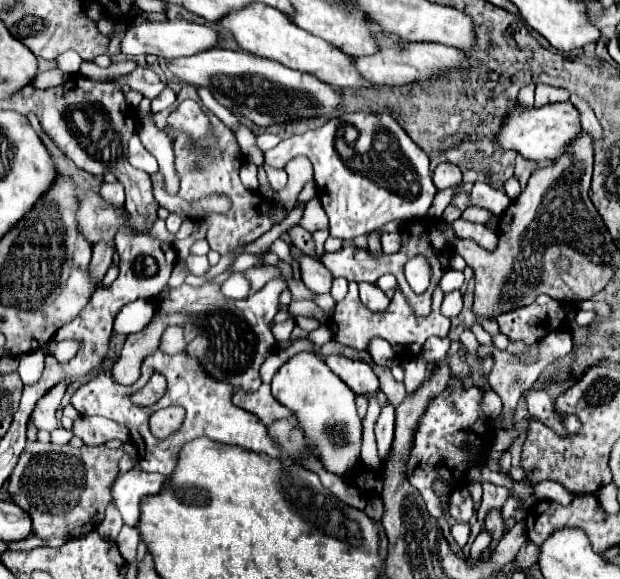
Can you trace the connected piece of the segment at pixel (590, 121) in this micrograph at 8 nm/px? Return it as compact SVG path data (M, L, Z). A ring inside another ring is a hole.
M572 95L570 101L576 105L576 109L578 109L580 115L582 115L582 129L584 129L586 133L590 133L590 137L592 137L594 143L596 143L596 141L602 141L602 125L598 123L598 119L596 119L596 115L590 111L590 107L588 107L582 99L578 99L576 95Z

